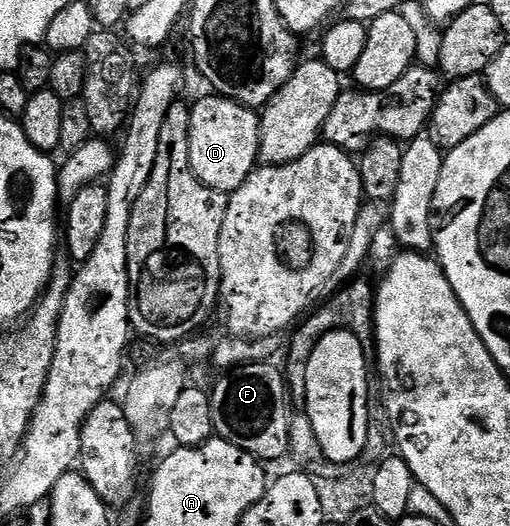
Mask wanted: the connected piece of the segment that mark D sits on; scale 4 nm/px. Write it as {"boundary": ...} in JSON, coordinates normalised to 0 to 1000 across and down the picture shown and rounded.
{"boundary":[[[408,181],[396,192],[376,194],[371,217],[375,219],[375,249],[371,251],[371,293],[378,329],[410,359],[420,359],[443,371],[459,367],[496,323],[508,314],[508,241],[510,221],[484,200],[471,200],[449,184]]]}

